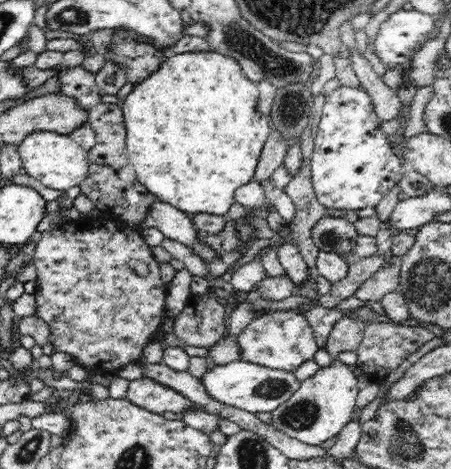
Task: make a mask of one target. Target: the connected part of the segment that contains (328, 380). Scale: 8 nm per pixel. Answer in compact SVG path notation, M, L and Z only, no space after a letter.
M336 357L331 366L320 367L313 377L301 383L288 401L271 412L271 424L282 433L308 445L320 446L350 421L360 385L351 367Z

